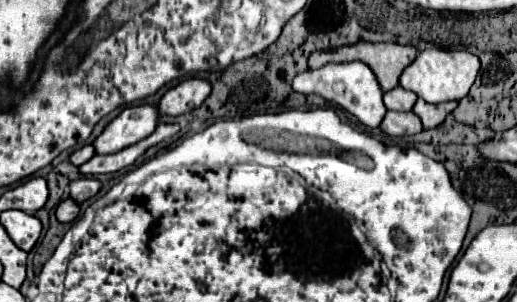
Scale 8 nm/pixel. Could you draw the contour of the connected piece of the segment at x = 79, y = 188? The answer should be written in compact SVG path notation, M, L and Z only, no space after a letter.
M78 178L78 180L70 182L70 196L76 202L84 202L84 200L96 196L100 192L100 188L102 188L102 184L94 178Z

